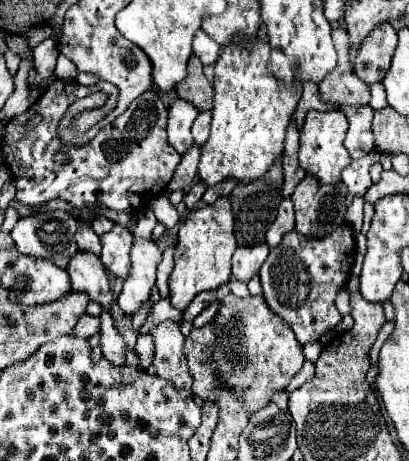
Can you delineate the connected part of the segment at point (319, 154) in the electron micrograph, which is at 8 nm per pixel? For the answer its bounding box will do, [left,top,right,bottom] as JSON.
[300,110,352,184]

